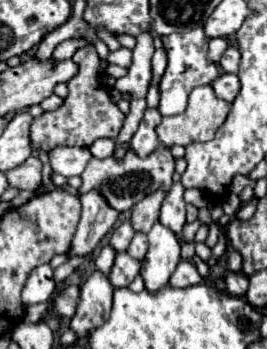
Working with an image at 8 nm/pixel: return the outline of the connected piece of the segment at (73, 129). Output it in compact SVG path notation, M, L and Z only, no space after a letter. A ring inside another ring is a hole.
M86 44L72 56L72 60L78 64L78 72L68 82L68 96L64 98L62 106L34 118L30 126L30 140L32 148L36 150L50 152L56 146L90 146L98 138L114 140L114 136L118 136L118 128L122 128L124 114L112 102L110 88L102 80L100 58L96 54L96 48L92 44Z

